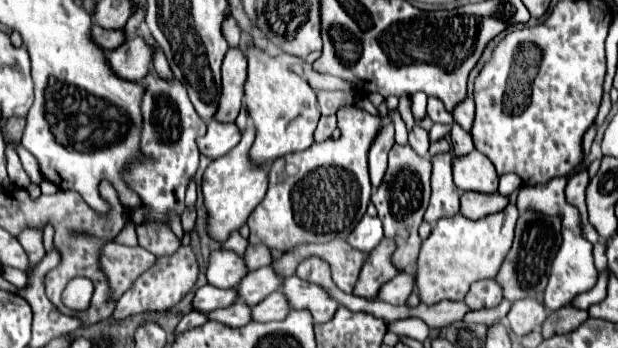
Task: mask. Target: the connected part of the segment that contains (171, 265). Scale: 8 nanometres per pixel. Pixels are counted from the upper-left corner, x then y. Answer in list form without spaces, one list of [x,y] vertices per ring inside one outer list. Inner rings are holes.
[[[180,246],[178,252],[174,252],[172,256],[158,258],[156,264],[150,270],[146,270],[142,276],[136,278],[132,288],[128,292],[124,292],[124,296],[116,302],[114,316],[124,318],[124,316],[130,316],[130,314],[148,312],[148,310],[152,310],[152,312],[168,310],[184,298],[184,294],[196,284],[196,278],[198,278],[196,256],[194,256],[190,246]]]

